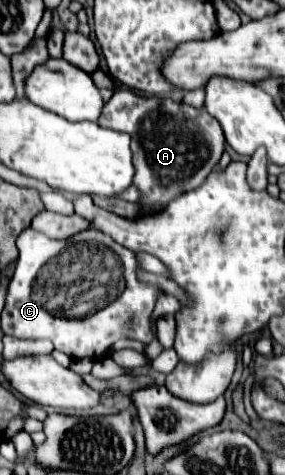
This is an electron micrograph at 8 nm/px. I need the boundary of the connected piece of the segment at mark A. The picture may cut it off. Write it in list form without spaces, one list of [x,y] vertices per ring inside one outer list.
[[[124,87],[114,91],[104,105],[98,125],[130,133],[136,165],[134,185],[142,193],[140,203],[156,211],[162,211],[182,193],[200,187],[216,167],[226,143],[220,133],[220,123],[204,109],[194,109],[176,101],[172,103],[164,97],[142,97]]]

